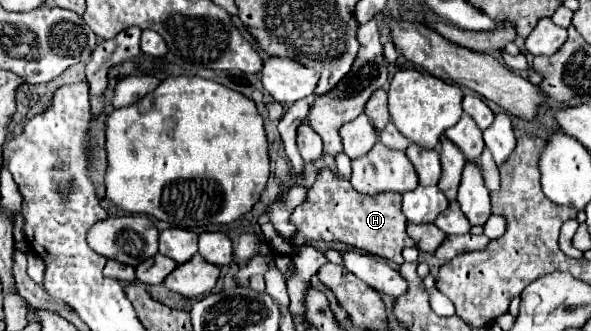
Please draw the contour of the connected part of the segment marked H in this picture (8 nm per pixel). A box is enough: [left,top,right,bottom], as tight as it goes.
[294,169,414,265]

